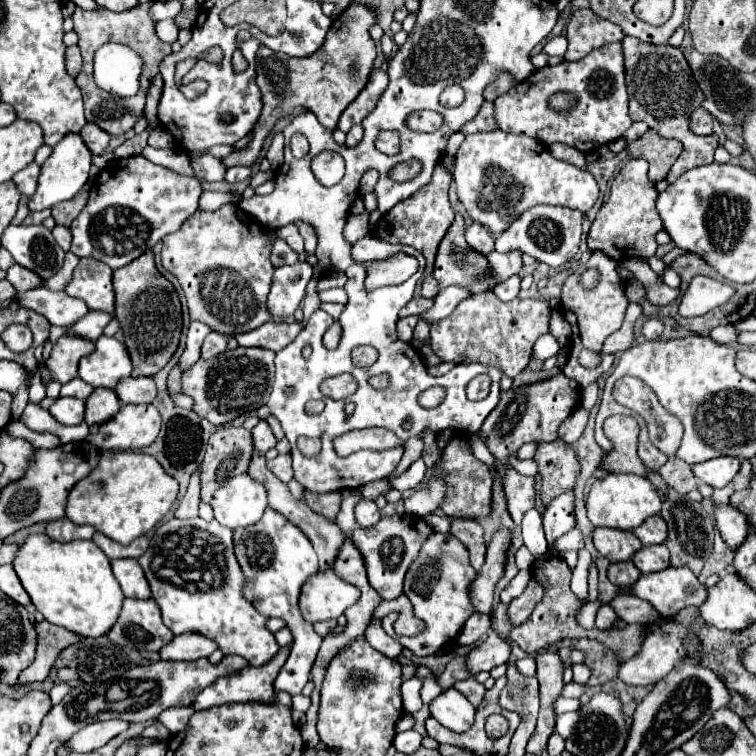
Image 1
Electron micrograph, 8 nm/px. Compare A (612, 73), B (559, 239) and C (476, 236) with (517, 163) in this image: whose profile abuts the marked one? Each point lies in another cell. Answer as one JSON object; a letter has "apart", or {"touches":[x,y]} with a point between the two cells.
{"A":{"touches":[523,135]},"B":{"touches":[536,205]},"C":{"touches":[485,227]}}

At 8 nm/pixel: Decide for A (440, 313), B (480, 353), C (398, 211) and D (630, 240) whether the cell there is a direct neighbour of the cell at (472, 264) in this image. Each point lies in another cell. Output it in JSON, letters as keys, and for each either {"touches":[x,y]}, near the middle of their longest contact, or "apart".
{"A":{"touches":[456,285]},"B":{"touches":[481,292]},"C":{"touches":[439,244]},"D":"apart"}

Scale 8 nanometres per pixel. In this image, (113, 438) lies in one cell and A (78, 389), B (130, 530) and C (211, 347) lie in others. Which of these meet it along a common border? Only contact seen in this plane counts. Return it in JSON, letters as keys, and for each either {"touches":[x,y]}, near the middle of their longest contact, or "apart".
{"A":"apart","B":{"touches":[120,450]},"C":"apart"}

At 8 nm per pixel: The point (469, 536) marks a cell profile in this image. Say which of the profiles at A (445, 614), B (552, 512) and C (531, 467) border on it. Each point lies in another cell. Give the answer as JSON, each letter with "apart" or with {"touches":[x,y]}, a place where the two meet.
{"A":{"touches":[466,548]},"B":"apart","C":"apart"}

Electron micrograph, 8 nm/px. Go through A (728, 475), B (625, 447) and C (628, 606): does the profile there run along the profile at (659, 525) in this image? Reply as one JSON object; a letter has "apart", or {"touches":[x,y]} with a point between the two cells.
{"A":"apart","B":"apart","C":"apart"}

